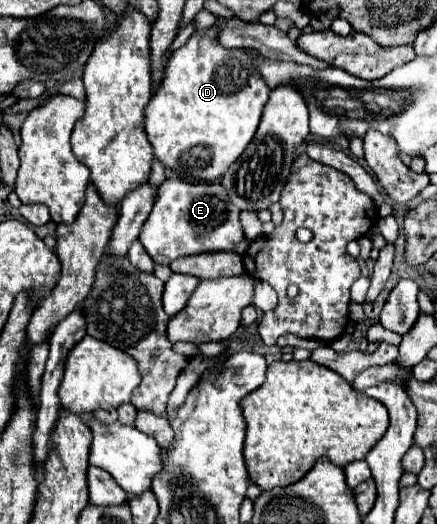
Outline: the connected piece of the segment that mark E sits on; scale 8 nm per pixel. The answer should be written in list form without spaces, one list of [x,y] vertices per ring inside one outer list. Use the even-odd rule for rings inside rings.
[[[168,178],[162,182],[154,208],[142,226],[140,242],[154,262],[170,264],[180,256],[200,252],[234,250],[244,238],[240,226],[240,208],[226,196],[226,188],[220,184],[190,184],[182,178]]]

